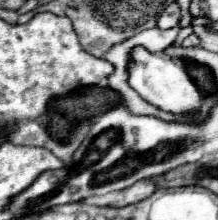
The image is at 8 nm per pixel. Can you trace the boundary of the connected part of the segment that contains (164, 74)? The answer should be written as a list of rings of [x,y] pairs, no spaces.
[[[137,46],[131,50],[129,54],[129,68],[127,68],[127,82],[129,86],[149,104],[167,110],[167,112],[193,112],[199,108],[201,104],[201,94],[197,90],[197,86],[193,84],[193,80],[189,78],[187,70],[183,68],[183,64],[175,58],[169,58],[165,54],[159,52],[149,52],[143,46]]]

